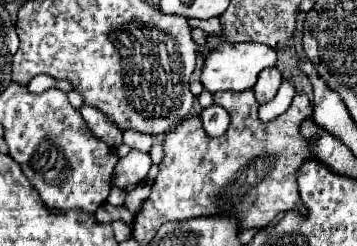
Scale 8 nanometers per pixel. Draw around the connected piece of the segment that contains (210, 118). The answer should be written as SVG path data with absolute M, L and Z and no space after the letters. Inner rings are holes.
M216 104L204 108L202 114L200 114L200 118L204 122L206 134L208 136L214 136L214 138L220 136L220 134L224 134L228 130L228 124L230 124L228 112L222 106L216 106Z

